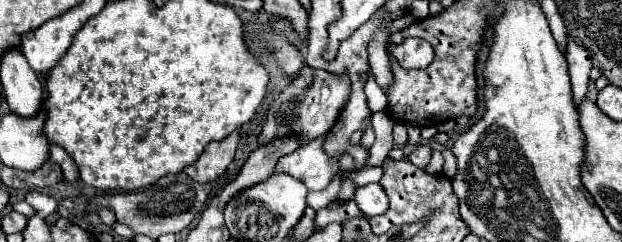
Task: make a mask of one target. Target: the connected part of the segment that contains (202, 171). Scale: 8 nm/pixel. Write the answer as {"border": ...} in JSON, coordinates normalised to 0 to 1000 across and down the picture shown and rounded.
{"border":[[[381,529],[375,554],[368,554],[368,570],[359,570],[355,587],[336,587],[323,653],[317,653],[317,669],[297,694],[297,719],[304,719],[317,752],[342,752],[346,736],[352,736],[378,645],[384,554],[387,537]]]}

